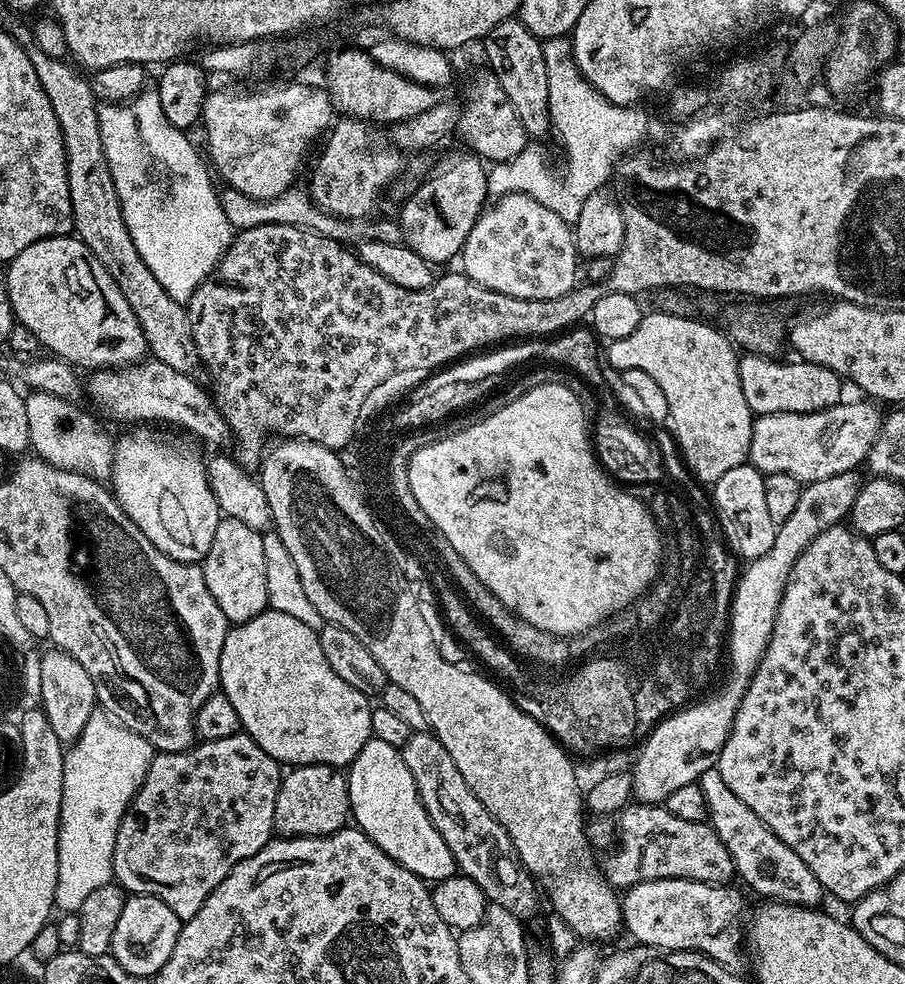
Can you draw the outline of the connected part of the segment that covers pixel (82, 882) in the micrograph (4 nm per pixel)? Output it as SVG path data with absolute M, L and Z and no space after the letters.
M97 710L86 724L83 740L76 751L64 754L64 781L58 826L58 882L55 907L64 914L79 913L80 907L102 886L113 883L112 863L120 823L136 791L144 784L154 755L152 744L138 733L119 724L103 710Z

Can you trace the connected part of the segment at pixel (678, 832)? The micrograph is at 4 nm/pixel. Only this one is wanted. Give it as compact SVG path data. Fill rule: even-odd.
M636 806L625 811L619 817L618 824L640 828L640 832L656 832L656 848L652 848L652 852L664 852L664 848L668 848L668 868L672 868L672 872L680 872L678 879L695 880L698 876L704 876L702 883L727 885L736 872L730 850L711 823L699 824L696 820L687 820L685 816L669 812L664 806Z

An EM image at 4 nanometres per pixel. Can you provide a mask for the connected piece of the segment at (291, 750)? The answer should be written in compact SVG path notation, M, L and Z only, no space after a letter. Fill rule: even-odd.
M265 610L244 624L229 627L220 655L219 687L238 710L241 729L284 766L348 766L374 736L369 697L334 674L334 666L322 654L320 633L306 626L306 622L298 622L298 618L290 618L290 614Z

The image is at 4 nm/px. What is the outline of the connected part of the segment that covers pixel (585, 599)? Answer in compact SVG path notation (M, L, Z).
M546 383L536 387L529 387L524 393L526 393L525 396L512 398L508 405L498 411L498 414L489 416L484 421L479 422L478 425L471 426L468 430L464 430L452 438L446 438L445 441L436 441L425 448L418 449L408 462L410 489L413 491L418 506L425 512L434 528L441 532L443 542L449 543L450 546L454 546L454 550L458 550L462 562L466 562L470 566L470 570L474 570L474 574L478 574L480 581L510 611L522 617L526 622L530 622L530 626L538 626L538 630L546 630L555 636L564 637L567 632L576 632L576 628L588 628L588 624L596 624L596 620L600 620L600 616L608 616L608 612L616 612L616 608L620 608L620 604L628 604L628 600L632 600L632 596L636 596L636 592L640 592L640 588L644 588L644 584L648 584L648 579L651 578L652 572L656 568L656 552L660 552L660 544L656 544L656 528L652 528L652 520L648 520L648 512L644 512L644 508L640 508L640 504L636 504L636 500L632 500L632 496L624 496L624 492L616 492L616 488L612 488L612 484L608 484L608 476L600 476L600 468L596 468L596 464L592 464L592 459L597 455L594 451L593 441L590 439L590 420L588 424L587 418L584 417L586 407L576 394L568 388L567 383Z

